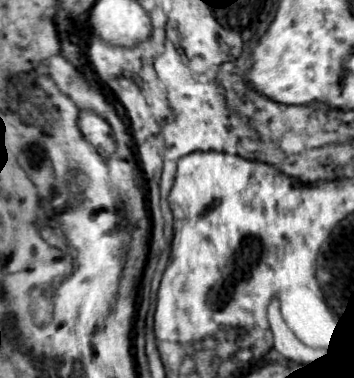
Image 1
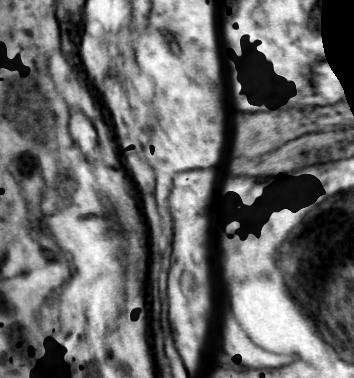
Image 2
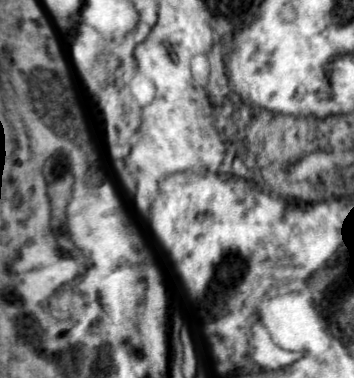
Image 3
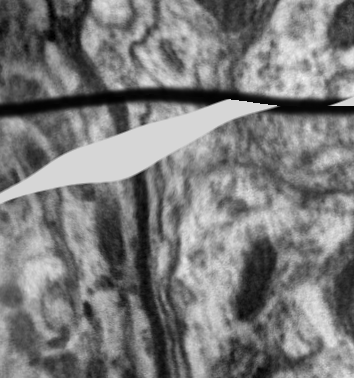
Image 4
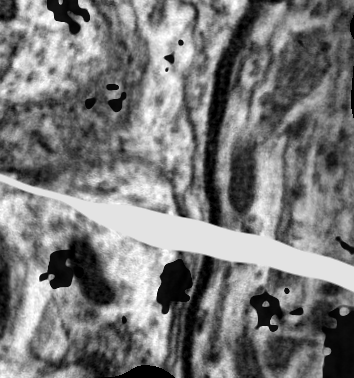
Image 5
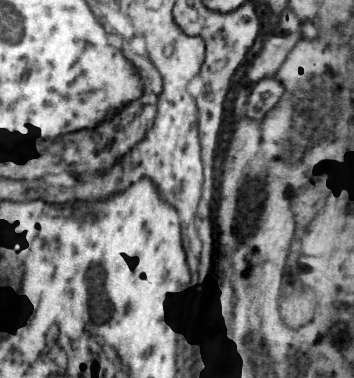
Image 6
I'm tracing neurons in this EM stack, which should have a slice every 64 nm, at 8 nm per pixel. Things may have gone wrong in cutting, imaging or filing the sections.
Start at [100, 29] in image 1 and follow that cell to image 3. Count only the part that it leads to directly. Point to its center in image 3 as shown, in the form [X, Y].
[106, 10]

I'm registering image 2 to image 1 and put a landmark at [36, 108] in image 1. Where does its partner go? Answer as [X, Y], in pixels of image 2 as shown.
[34, 114]

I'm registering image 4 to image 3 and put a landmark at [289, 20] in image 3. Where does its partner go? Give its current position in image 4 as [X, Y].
[296, 34]

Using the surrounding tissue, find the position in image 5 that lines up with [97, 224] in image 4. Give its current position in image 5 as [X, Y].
[252, 173]

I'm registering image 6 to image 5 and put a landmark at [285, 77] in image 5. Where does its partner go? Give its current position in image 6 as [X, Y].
[300, 117]

